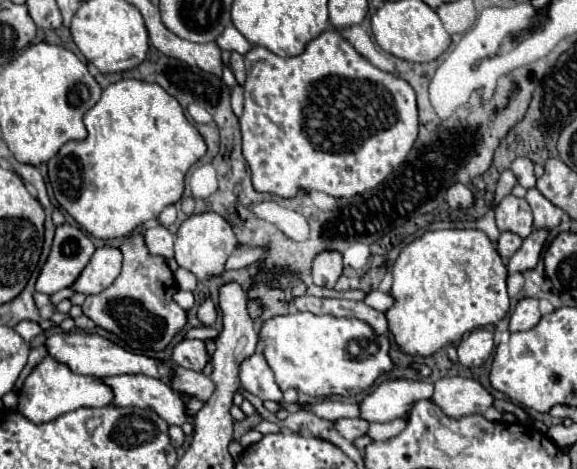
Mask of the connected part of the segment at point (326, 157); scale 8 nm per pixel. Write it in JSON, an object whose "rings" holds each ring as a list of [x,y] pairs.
{"rings":[[[324,31],[312,41],[306,43],[304,53],[294,55],[294,57],[280,57],[266,47],[254,45],[250,51],[244,53],[244,63],[246,63],[246,83],[244,83],[244,113],[240,117],[242,125],[242,149],[244,157],[252,169],[252,183],[256,191],[262,193],[272,193],[278,197],[294,197],[302,189],[316,189],[332,197],[352,197],[356,193],[364,193],[378,183],[382,183],[410,153],[418,135],[418,109],[414,89],[410,87],[408,81],[394,73],[380,71],[378,67],[370,65],[364,57],[360,57],[344,37],[340,37],[336,31]]]}

